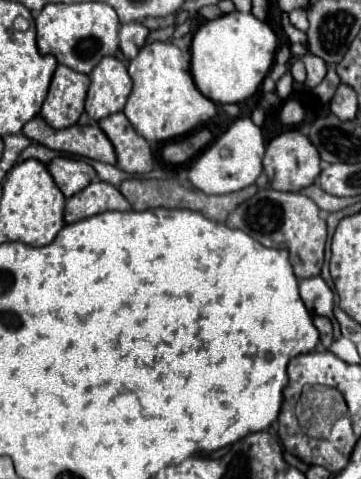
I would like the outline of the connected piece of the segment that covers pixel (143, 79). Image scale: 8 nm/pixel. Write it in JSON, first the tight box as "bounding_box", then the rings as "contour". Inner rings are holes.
{"bounding_box":[124,41,216,143],"contour":[[[156,41],[144,45],[128,63],[128,73],[134,81],[134,89],[124,107],[124,115],[146,141],[162,143],[188,135],[194,127],[206,123],[216,113],[216,105],[196,89],[190,75],[190,63],[172,43]]]}

